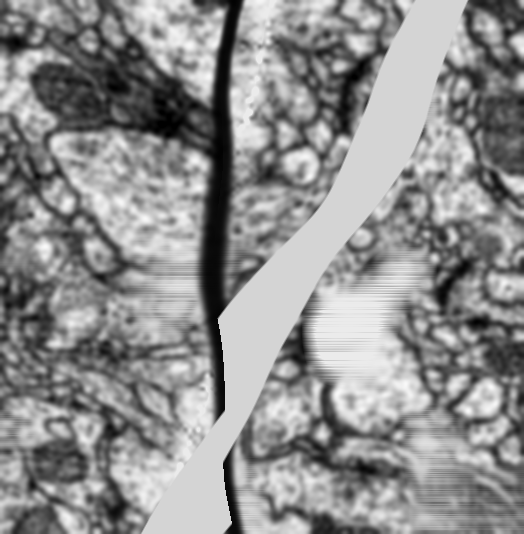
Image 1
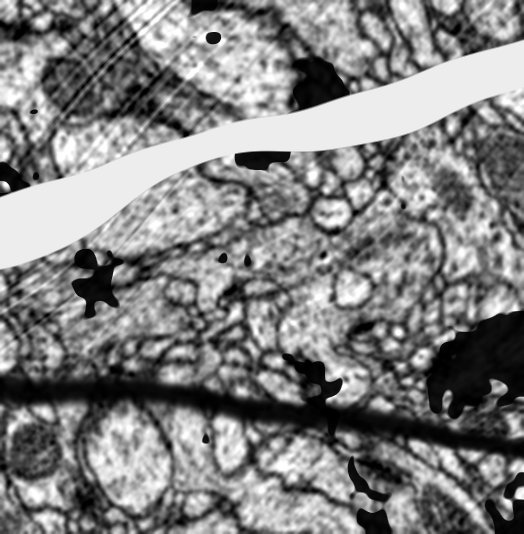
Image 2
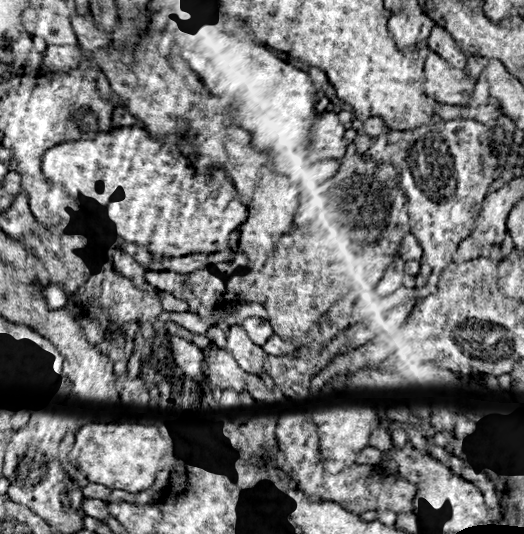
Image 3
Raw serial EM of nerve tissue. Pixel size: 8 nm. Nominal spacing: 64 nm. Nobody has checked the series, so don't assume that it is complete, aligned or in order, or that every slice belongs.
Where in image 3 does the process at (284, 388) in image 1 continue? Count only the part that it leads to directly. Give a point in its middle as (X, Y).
(208, 518)

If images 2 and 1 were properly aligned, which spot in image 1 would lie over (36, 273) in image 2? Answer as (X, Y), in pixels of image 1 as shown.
(31, 212)

